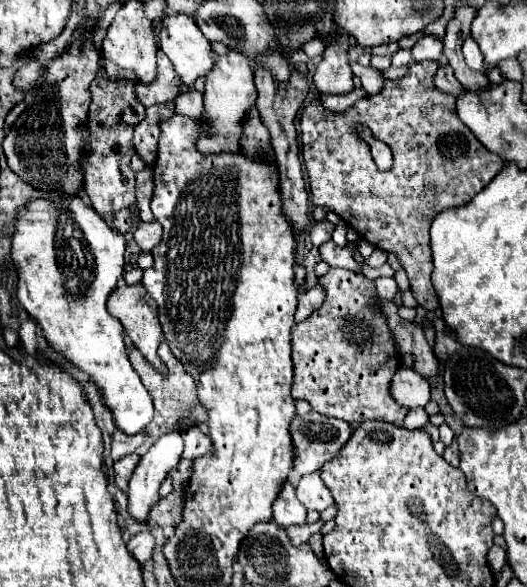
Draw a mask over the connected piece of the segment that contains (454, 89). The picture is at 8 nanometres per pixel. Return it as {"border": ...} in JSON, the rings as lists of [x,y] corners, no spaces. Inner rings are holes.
{"border":[[[449,64],[447,66],[439,66],[439,70],[437,70],[437,74],[435,74],[435,78],[433,78],[433,84],[435,84],[435,88],[437,90],[441,90],[441,92],[449,92],[449,94],[461,94],[463,90],[463,86],[459,84],[459,80],[455,78],[455,74],[453,74],[453,68],[449,68]]]}

